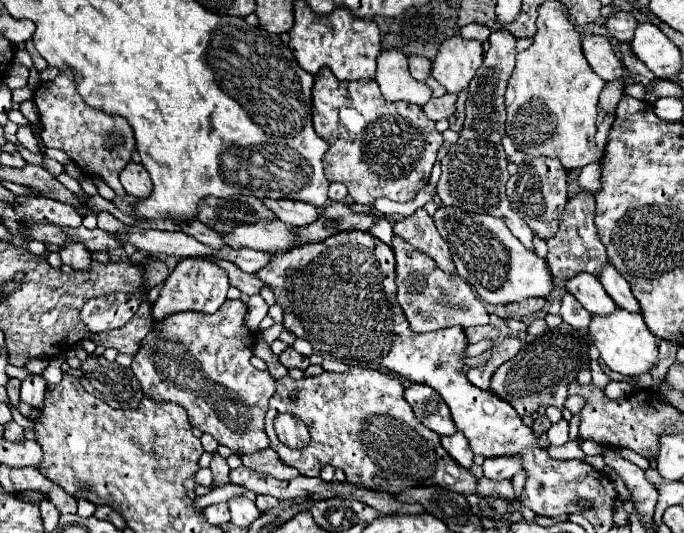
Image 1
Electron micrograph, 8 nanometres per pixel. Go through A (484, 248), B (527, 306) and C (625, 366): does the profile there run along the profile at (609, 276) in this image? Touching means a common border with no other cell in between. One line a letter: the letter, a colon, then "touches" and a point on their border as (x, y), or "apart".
A: apart
B: apart
C: touches (627, 309)

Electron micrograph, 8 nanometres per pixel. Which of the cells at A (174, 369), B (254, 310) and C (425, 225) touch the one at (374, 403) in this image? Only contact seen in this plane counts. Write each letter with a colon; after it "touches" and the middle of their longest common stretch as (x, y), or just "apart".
A: touches (266, 412)
B: apart
C: apart

